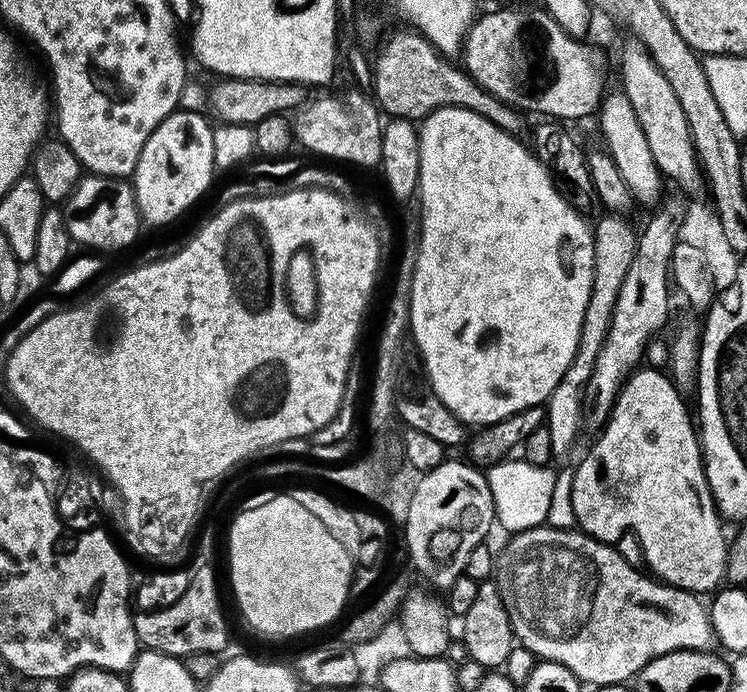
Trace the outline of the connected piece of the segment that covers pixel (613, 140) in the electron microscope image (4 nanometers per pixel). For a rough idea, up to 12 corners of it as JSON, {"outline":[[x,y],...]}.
{"outline":[[623,91],[603,97],[605,149],[639,205],[657,207],[664,176]]}

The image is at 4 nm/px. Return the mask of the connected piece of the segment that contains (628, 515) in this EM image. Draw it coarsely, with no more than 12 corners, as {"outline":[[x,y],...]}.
{"outline":[[640,366],[575,465],[579,531],[711,593],[730,544],[671,375]]}

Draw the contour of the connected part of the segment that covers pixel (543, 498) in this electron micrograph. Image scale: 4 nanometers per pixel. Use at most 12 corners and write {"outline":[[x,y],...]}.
{"outline":[[506,458],[486,472],[495,521],[515,534],[549,516],[557,471]]}

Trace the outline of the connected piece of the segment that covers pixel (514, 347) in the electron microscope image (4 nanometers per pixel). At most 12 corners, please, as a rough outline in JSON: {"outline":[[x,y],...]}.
{"outline":[[418,124],[411,339],[468,426],[547,401],[594,228],[515,135]]}

